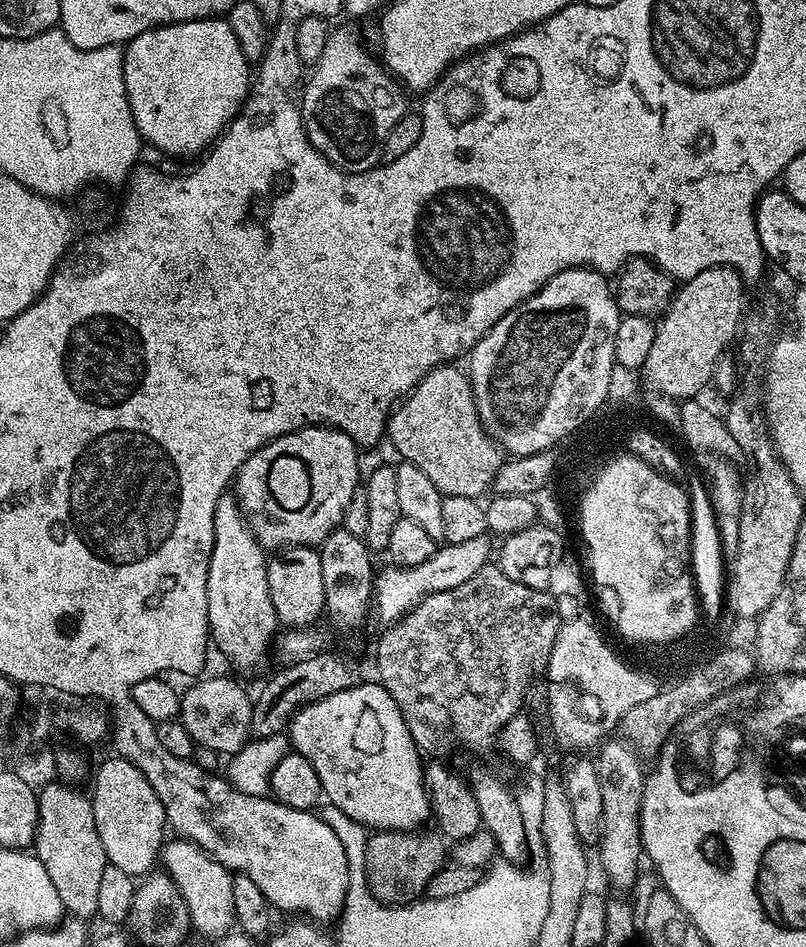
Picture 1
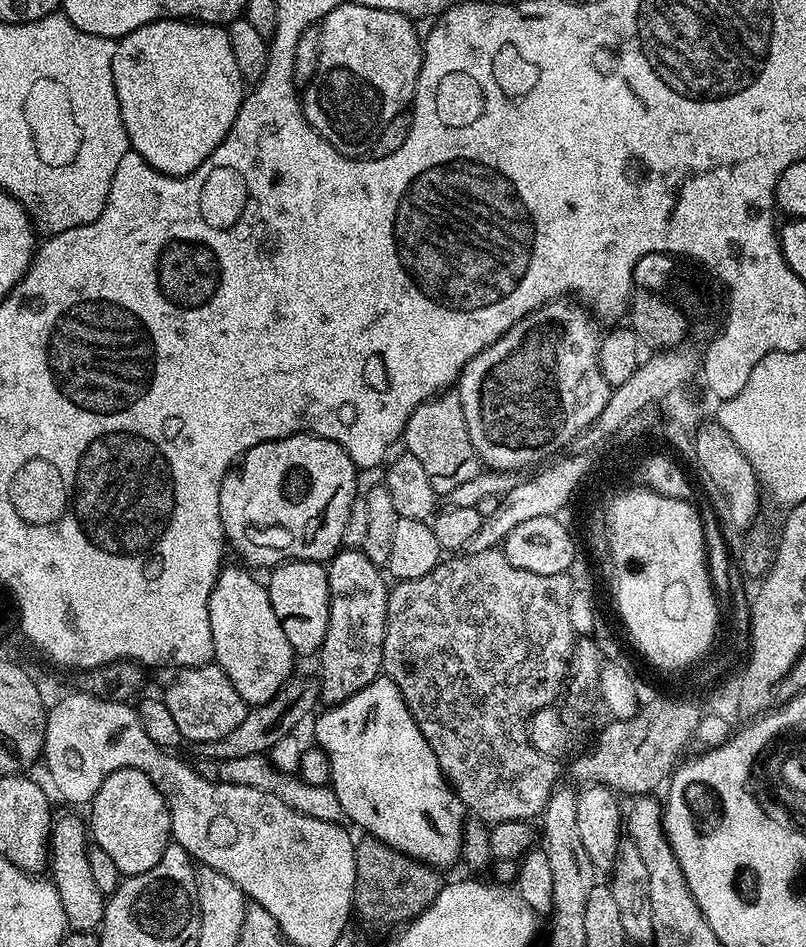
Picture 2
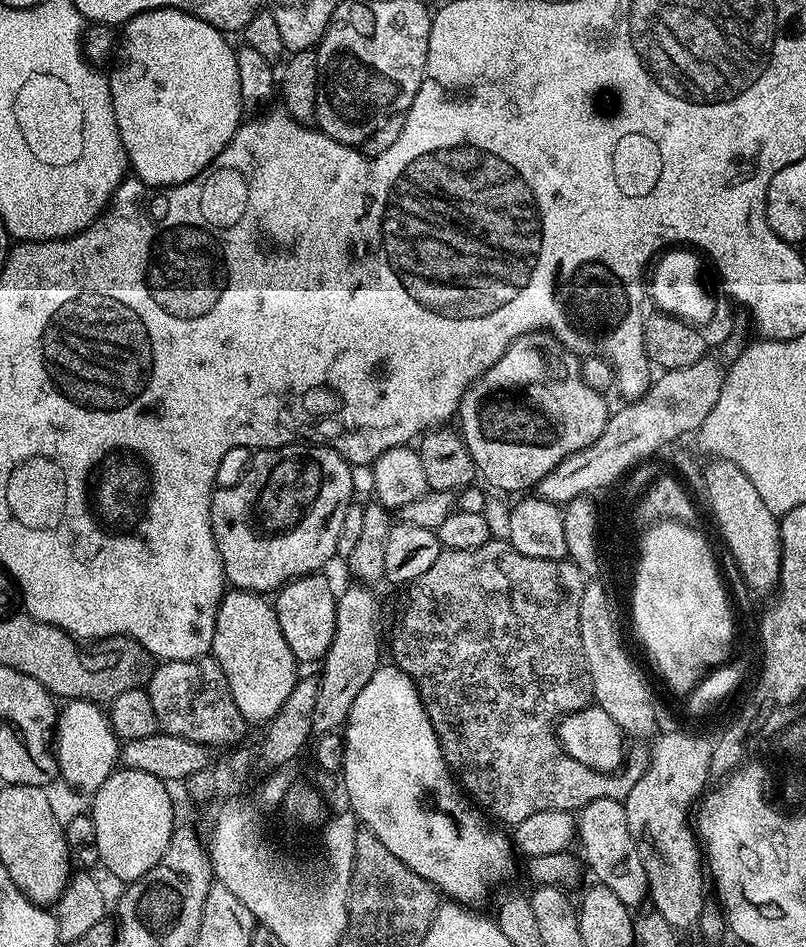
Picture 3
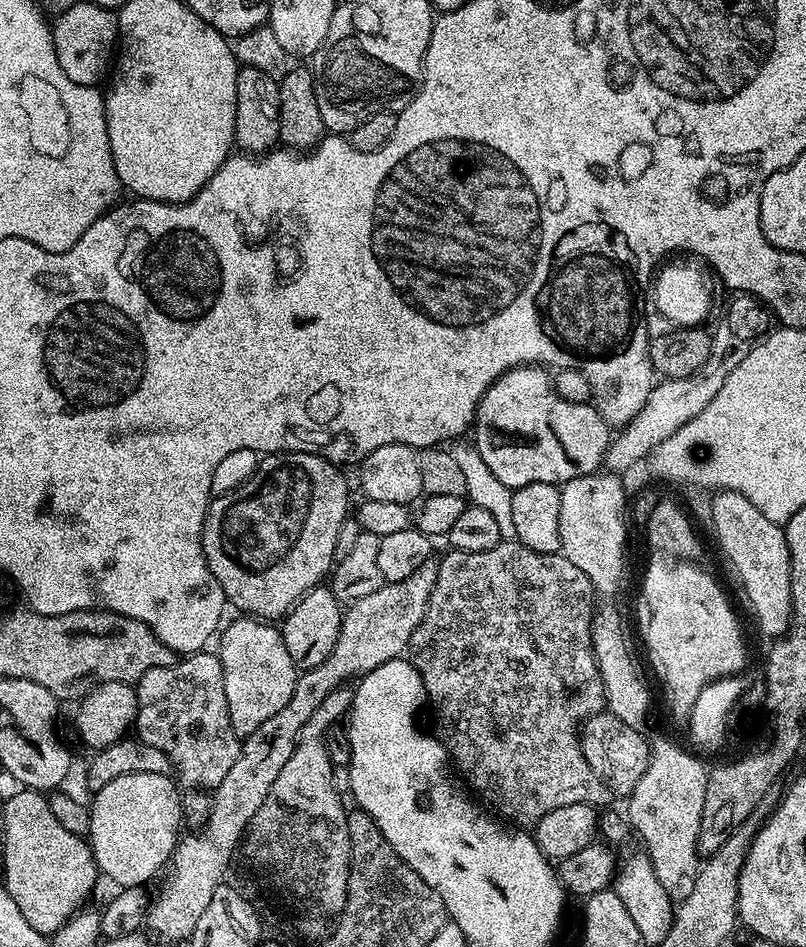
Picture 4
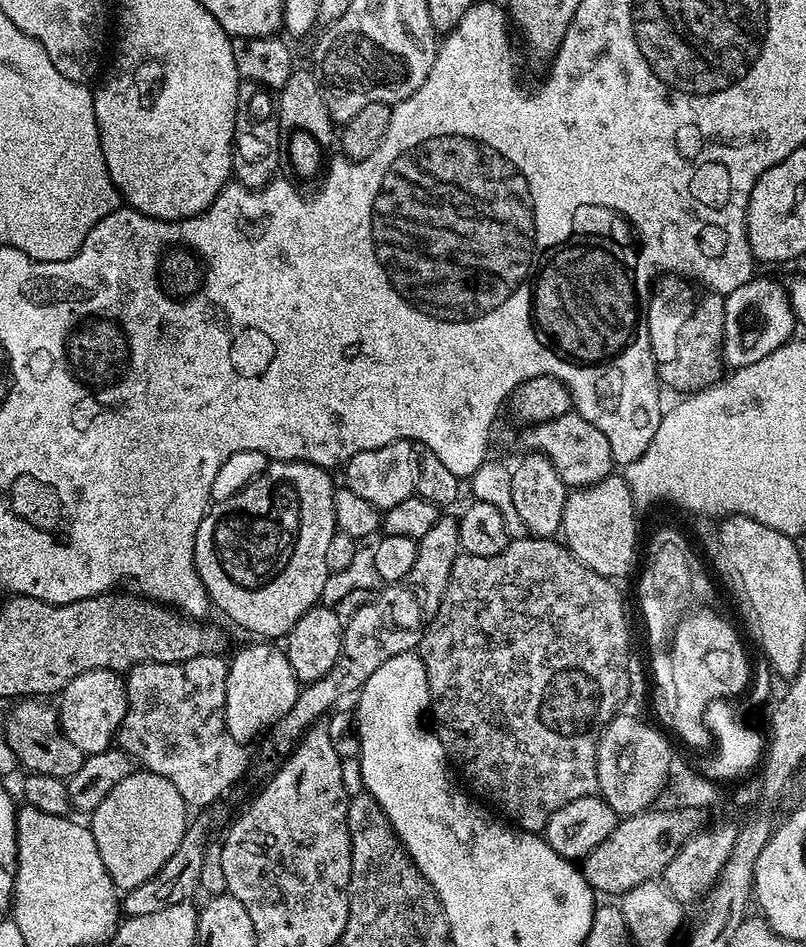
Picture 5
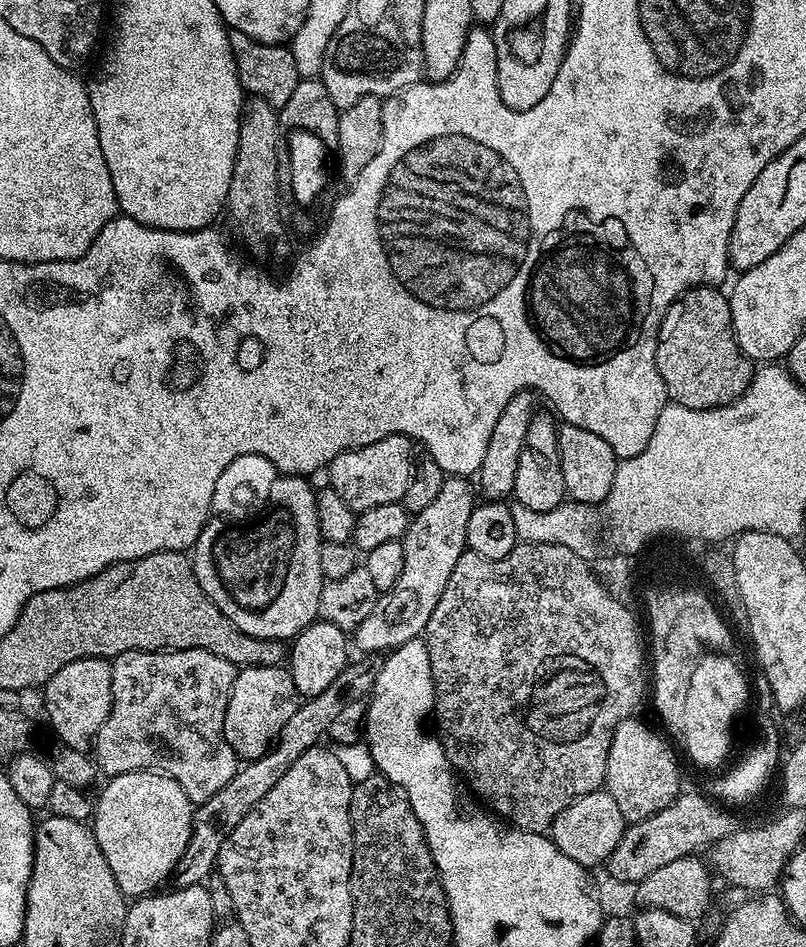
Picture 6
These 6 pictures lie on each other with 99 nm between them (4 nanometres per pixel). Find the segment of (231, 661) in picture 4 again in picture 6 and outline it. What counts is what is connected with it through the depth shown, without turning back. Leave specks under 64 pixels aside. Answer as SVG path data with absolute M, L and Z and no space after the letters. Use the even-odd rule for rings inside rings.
M254 666L237 671L236 681L226 706L224 737L241 761L257 760L266 754L279 736L282 726L294 715L298 693L291 671L281 666Z

